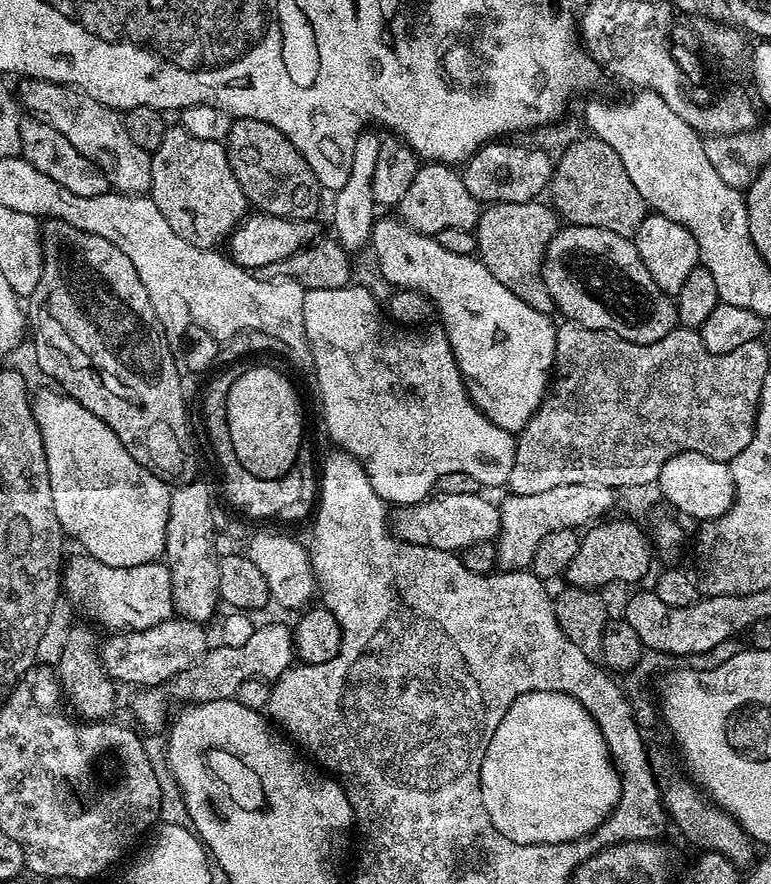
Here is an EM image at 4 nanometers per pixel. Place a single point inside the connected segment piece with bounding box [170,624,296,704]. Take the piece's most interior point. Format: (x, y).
(269, 652)

